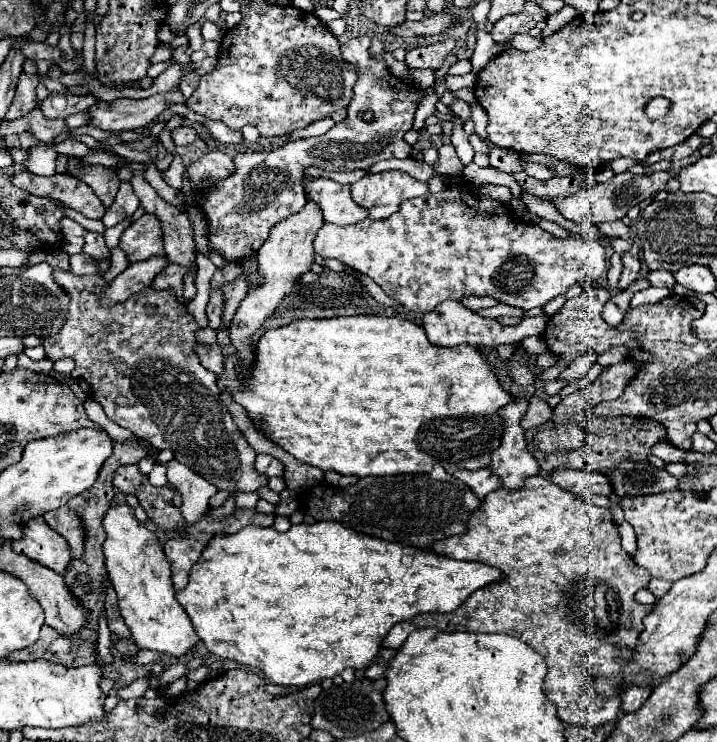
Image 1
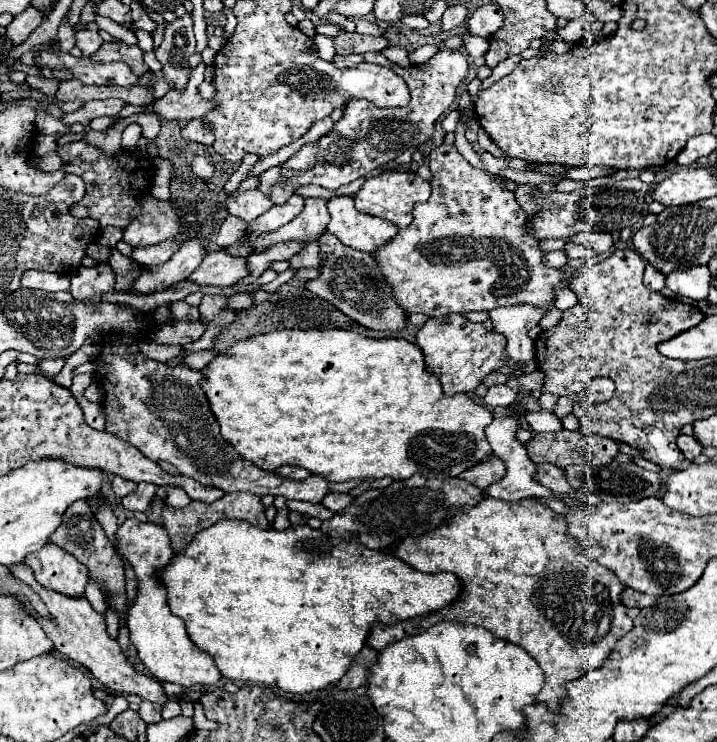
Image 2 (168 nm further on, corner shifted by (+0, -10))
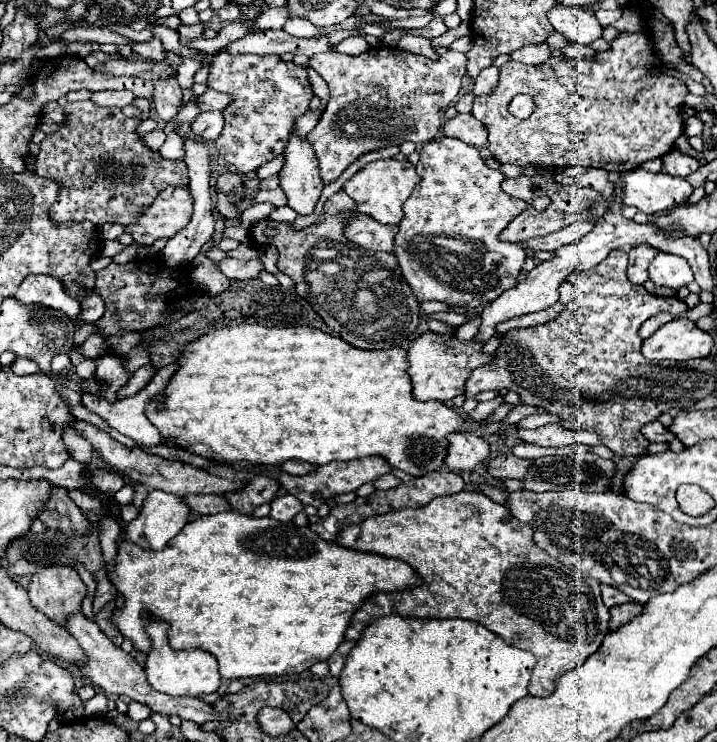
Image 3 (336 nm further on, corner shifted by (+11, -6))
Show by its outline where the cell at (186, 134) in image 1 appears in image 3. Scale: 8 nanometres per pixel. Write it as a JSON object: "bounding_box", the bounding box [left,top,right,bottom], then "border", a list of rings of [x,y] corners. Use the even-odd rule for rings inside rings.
{"bounding_box":[191,112,223,140],"border":[[[201,112],[195,122],[191,124],[193,134],[201,136],[203,140],[215,140],[217,136],[221,136],[223,130],[223,114],[221,112]]]}

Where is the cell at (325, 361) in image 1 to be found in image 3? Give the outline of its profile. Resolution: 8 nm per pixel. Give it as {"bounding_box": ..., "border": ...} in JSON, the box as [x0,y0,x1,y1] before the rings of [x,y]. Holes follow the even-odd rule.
{"bounding_box":[145,324,465,476],"border":[[[241,324],[241,326],[233,326],[233,328],[219,328],[213,330],[209,334],[203,334],[201,338],[189,342],[181,352],[177,362],[177,372],[171,376],[169,384],[149,400],[149,404],[145,406],[145,416],[151,420],[153,426],[157,426],[157,430],[161,432],[161,440],[163,442],[173,442],[179,448],[191,452],[191,454],[199,454],[199,456],[207,456],[207,458],[215,458],[215,460],[249,460],[253,464],[269,464],[269,466],[281,466],[285,460],[305,460],[311,464],[329,464],[331,460],[355,460],[355,458],[365,458],[365,456],[383,456],[393,468],[399,468],[403,472],[409,472],[413,476],[423,476],[429,472],[435,472],[443,466],[443,460],[447,456],[447,434],[457,432],[461,428],[461,424],[465,422],[463,416],[459,416],[455,410],[451,410],[449,406],[429,400],[429,402],[419,402],[413,398],[411,394],[411,378],[407,374],[407,350],[403,348],[391,348],[391,350],[359,350],[349,346],[347,342],[343,342],[339,336],[331,336],[325,334],[317,328],[311,326],[289,326],[289,328],[265,328],[259,324]]]}

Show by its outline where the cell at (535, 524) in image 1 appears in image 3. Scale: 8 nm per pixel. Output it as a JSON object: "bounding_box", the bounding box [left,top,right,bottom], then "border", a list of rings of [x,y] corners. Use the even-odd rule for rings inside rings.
{"bounding_box":[335,492,609,696],"border":[[[459,492],[433,498],[427,506],[417,510],[391,510],[381,516],[371,516],[361,524],[343,526],[335,544],[349,550],[399,558],[407,562],[423,582],[419,588],[407,588],[403,592],[373,592],[373,596],[369,596],[353,614],[349,628],[345,630],[345,640],[357,640],[369,620],[385,614],[475,620],[507,644],[537,656],[539,672],[533,672],[531,676],[529,694],[549,696],[555,690],[555,680],[581,666],[593,652],[597,652],[609,632],[609,608],[601,602],[599,582],[593,578],[583,580],[577,572],[537,548],[533,544],[533,530],[527,524],[517,522],[507,506],[493,502],[481,492]]]}

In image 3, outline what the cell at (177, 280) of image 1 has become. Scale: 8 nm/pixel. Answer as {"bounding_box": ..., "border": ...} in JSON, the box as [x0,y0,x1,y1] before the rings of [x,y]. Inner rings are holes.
{"bounding_box":[217,258,265,282],"border":[[[225,258],[221,262],[217,262],[219,270],[233,282],[233,280],[251,280],[251,278],[259,278],[259,274],[265,270],[263,262],[259,258],[255,260],[233,260],[233,258]]]}

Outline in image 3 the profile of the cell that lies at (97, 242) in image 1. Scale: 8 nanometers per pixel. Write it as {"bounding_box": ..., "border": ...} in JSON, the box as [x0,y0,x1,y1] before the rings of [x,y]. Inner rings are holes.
{"bounding_box":[75,292,105,328],"border":[[[89,292],[89,296],[85,296],[85,300],[81,302],[81,312],[75,320],[75,328],[81,328],[83,324],[97,322],[103,316],[103,312],[105,312],[105,306],[103,306],[99,294]]]}

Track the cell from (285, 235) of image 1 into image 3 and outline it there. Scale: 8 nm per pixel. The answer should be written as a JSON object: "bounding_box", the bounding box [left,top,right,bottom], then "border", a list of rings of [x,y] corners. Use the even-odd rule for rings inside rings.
{"bounding_box":[279,130,323,216],"border":[[[295,130],[289,136],[283,156],[285,166],[279,172],[279,188],[285,192],[287,204],[297,214],[307,216],[313,212],[323,190],[317,156],[313,156],[313,146],[309,146],[307,138],[297,136]]]}

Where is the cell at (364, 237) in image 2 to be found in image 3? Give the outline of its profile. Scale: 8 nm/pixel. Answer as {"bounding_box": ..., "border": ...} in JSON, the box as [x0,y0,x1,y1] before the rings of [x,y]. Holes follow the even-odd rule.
{"bounding_box":[345,214,397,252],"border":[[[357,214],[353,220],[347,222],[345,238],[361,248],[393,252],[393,240],[397,230],[397,226],[385,226],[365,214]]]}

